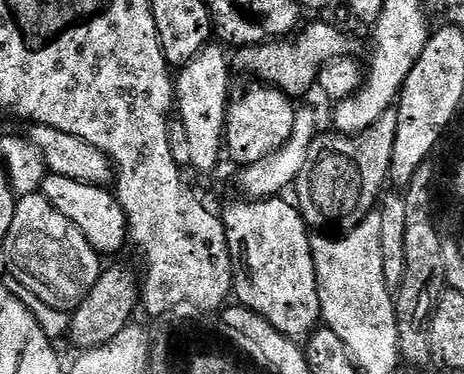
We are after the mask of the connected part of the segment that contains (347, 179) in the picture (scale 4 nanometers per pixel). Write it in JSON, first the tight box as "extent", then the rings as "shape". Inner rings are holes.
{"extent":[294,109,395,232],"shape":[[[395,109],[387,110],[382,118],[379,118],[369,130],[364,131],[364,133],[359,136],[335,136],[336,138],[324,138],[324,136],[317,136],[310,144],[310,152],[308,153],[306,164],[302,168],[302,172],[297,176],[294,183],[294,191],[296,190],[297,198],[295,198],[295,201],[298,203],[298,209],[300,213],[304,215],[304,220],[308,223],[309,227],[328,228],[324,226],[337,226],[337,228],[340,229],[337,231],[347,232],[351,230],[352,227],[357,226],[367,214],[373,213],[373,211],[377,209],[378,199],[381,197],[380,189],[383,188],[384,182],[386,186],[386,179],[389,177],[390,167],[392,165],[392,149],[394,148],[394,138],[390,138],[390,130],[394,128],[395,114]]]}

